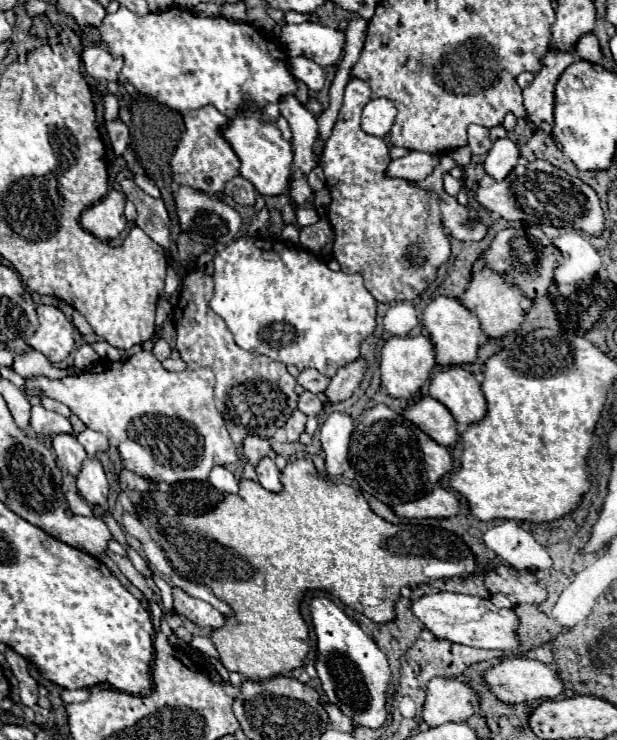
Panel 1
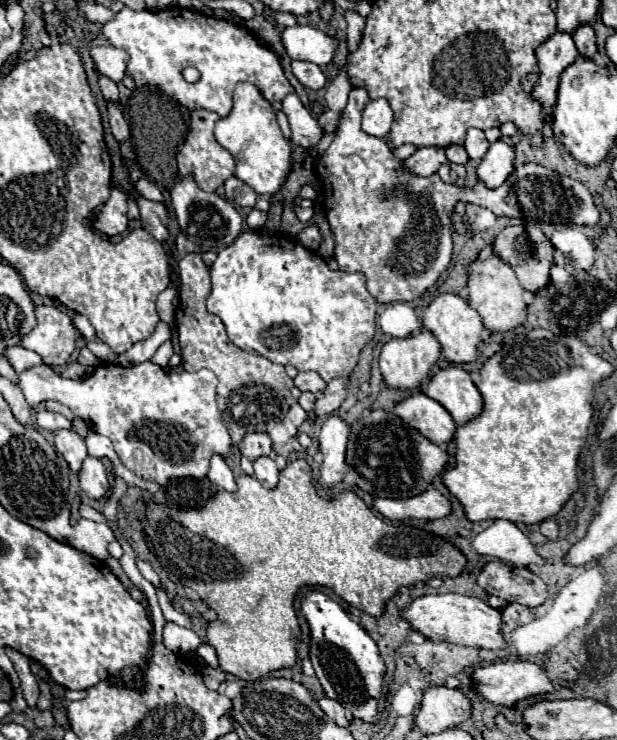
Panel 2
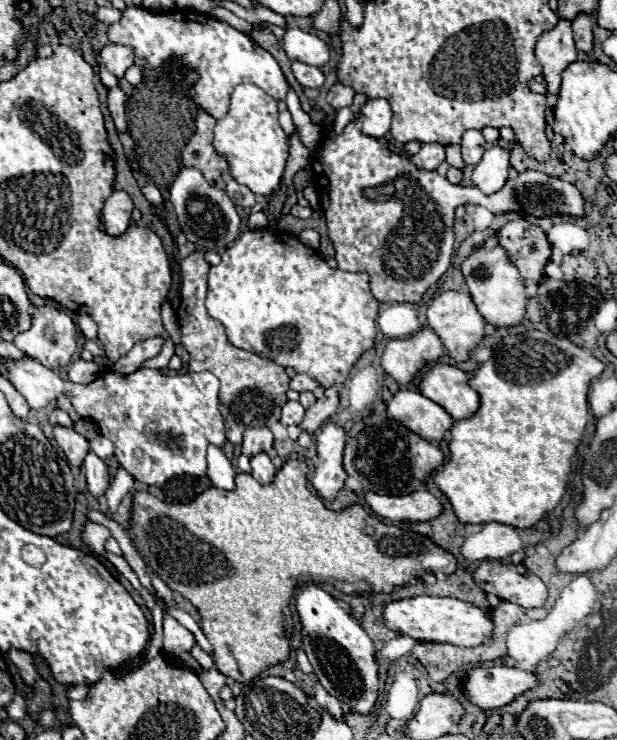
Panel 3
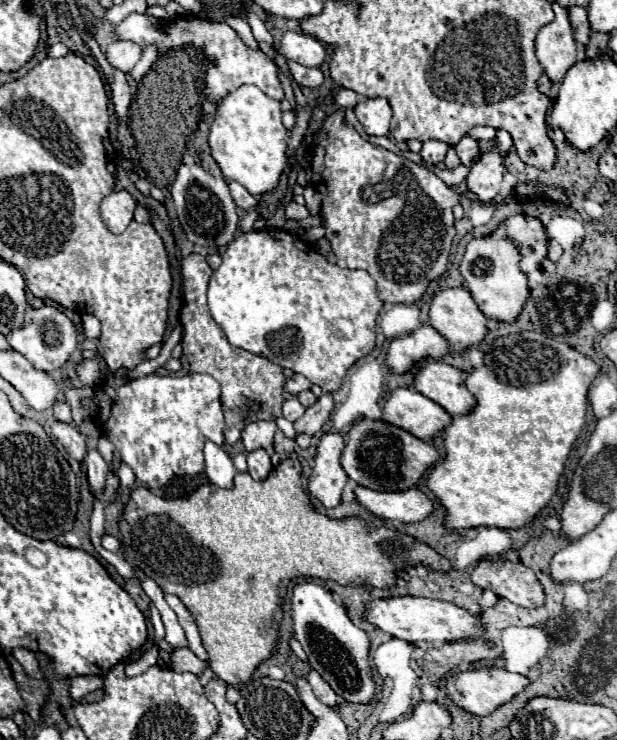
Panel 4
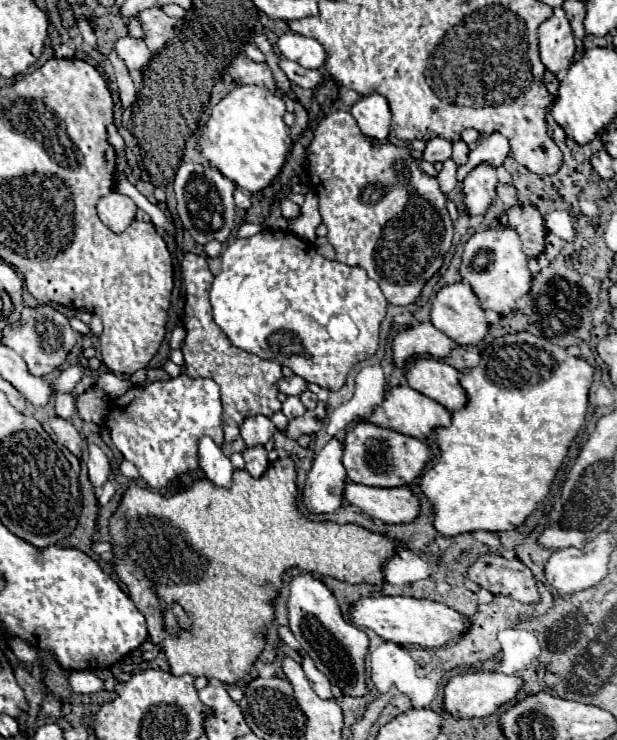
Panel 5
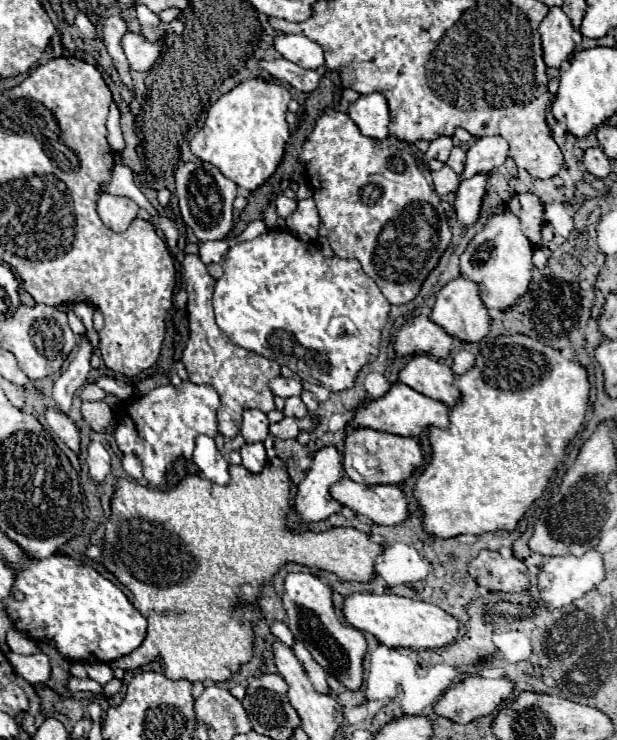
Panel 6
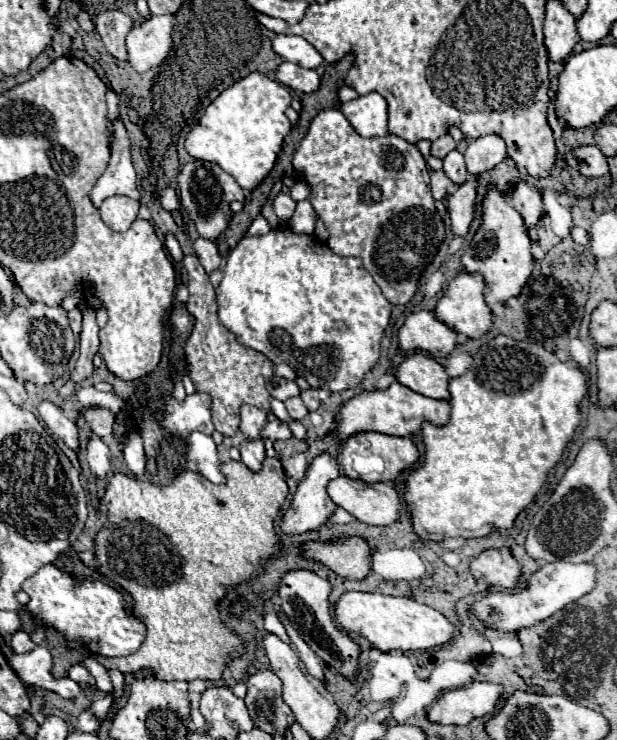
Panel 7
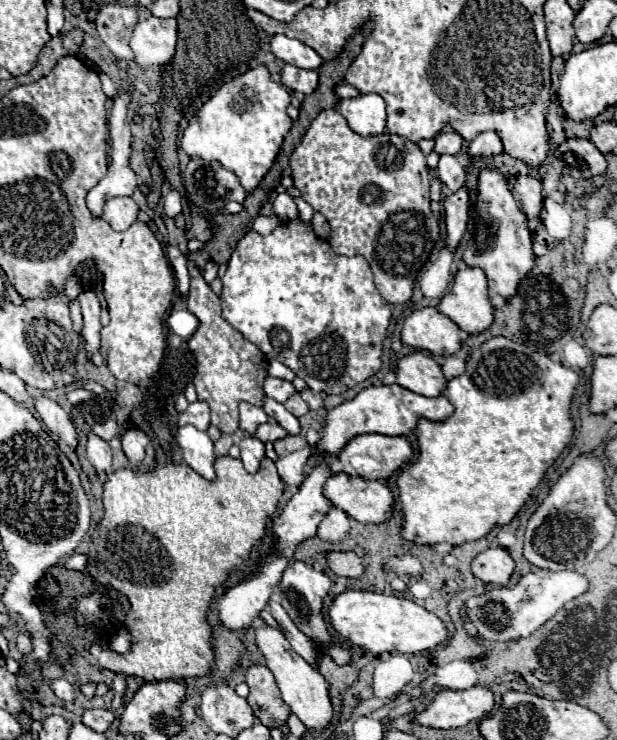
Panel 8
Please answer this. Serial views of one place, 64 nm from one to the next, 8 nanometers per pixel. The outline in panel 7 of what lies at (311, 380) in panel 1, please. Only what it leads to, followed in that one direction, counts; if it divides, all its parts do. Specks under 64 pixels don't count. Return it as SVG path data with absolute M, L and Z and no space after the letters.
M278 376L268 378L266 390L270 392L272 398L278 398L282 402L288 400L288 398L292 398L292 396L298 396L300 394L300 388L296 386L294 380L284 380L284 378L278 378Z

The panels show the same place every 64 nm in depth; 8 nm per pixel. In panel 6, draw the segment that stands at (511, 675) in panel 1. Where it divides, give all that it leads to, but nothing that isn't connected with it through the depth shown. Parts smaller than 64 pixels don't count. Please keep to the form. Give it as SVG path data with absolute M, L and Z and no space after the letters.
M466 676L460 684L444 692L444 696L434 704L434 712L456 724L468 724L474 718L492 714L510 692L512 682L506 678Z

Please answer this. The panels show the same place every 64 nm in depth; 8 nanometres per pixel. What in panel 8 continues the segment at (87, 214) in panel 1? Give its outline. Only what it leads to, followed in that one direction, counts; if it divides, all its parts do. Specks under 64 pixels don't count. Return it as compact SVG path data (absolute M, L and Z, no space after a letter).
M110 198L104 204L102 218L114 228L114 230L128 230L138 216L138 206L132 198Z

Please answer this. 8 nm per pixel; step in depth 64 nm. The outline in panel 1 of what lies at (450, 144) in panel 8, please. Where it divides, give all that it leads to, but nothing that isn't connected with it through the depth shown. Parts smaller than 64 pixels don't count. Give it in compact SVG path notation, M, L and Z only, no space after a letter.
M408 152L404 158L392 160L388 166L388 176L406 178L406 180L424 180L440 164L442 154L428 152Z

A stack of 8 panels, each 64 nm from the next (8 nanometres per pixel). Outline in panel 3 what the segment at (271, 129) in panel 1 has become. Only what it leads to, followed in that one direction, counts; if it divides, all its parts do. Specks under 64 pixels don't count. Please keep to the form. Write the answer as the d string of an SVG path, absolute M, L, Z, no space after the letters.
M256 84L234 88L228 114L214 126L212 144L218 156L228 162L230 176L248 186L256 196L268 196L278 188L288 158L288 136L278 124L278 102Z

